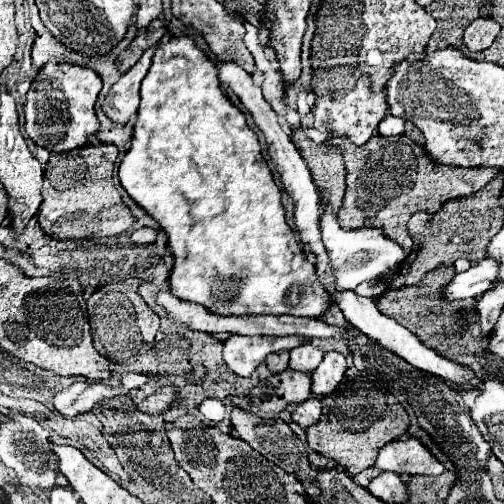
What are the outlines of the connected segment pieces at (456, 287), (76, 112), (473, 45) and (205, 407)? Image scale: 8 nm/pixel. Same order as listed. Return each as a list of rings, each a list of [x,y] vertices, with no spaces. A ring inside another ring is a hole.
[[[485,258],[473,264],[467,272],[457,274],[451,284],[447,284],[443,296],[449,300],[465,300],[465,298],[479,298],[483,292],[491,288],[495,276],[499,272],[499,260]]]
[[[47,62],[33,80],[25,102],[25,132],[49,152],[69,152],[89,144],[89,138],[99,134],[101,122],[95,114],[101,78],[83,66],[67,62]]]
[[[477,18],[477,20],[473,20],[473,22],[465,28],[463,42],[465,42],[467,48],[471,48],[471,50],[483,50],[483,48],[487,48],[487,46],[493,44],[497,32],[499,32],[499,24],[495,24],[491,18],[487,18],[487,20]]]
[[[207,398],[199,404],[199,410],[201,414],[207,418],[207,420],[213,420],[213,422],[219,422],[225,418],[225,406],[221,400],[217,398]]]

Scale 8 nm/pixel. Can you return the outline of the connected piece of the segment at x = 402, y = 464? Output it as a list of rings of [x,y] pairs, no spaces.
[[[409,436],[385,444],[367,476],[373,478],[381,470],[391,470],[397,474],[437,476],[443,472],[443,464],[431,454],[431,450],[419,438]]]

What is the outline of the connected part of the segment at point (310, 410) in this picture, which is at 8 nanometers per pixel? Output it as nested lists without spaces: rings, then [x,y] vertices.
[[[309,398],[303,404],[293,404],[291,418],[293,418],[293,422],[297,422],[303,428],[319,422],[319,416],[321,416],[321,400],[319,398]]]

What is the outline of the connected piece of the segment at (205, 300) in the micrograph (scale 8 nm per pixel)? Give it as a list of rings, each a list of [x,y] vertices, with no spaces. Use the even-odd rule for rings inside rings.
[[[179,36],[179,38],[171,38],[167,42],[163,42],[151,62],[151,68],[145,76],[145,80],[141,82],[141,104],[139,104],[139,120],[135,124],[133,130],[133,140],[131,140],[131,148],[125,154],[123,162],[119,164],[119,180],[121,186],[125,188],[125,192],[151,216],[159,222],[159,226],[165,230],[167,234],[167,244],[173,252],[175,264],[169,276],[169,284],[171,284],[171,294],[187,300],[187,302],[195,302],[195,304],[203,304],[205,308],[209,308],[209,312],[217,312],[217,316],[259,316],[259,314],[293,314],[293,316],[311,316],[311,318],[319,318],[323,314],[327,314],[327,310],[331,308],[333,300],[331,294],[327,294],[327,290],[323,288],[323,282],[317,276],[315,266],[311,264],[309,256],[303,252],[303,248],[297,244],[293,230],[287,226],[285,222],[285,208],[281,204],[281,190],[279,186],[273,182],[273,176],[269,174],[269,166],[263,160],[261,154],[261,146],[259,146],[259,138],[257,134],[247,126],[245,114],[235,108],[229,98],[225,96],[225,92],[221,90],[219,78],[217,78],[217,70],[215,66],[209,62],[209,58],[205,56],[203,50],[199,50],[191,38],[187,36]]]

